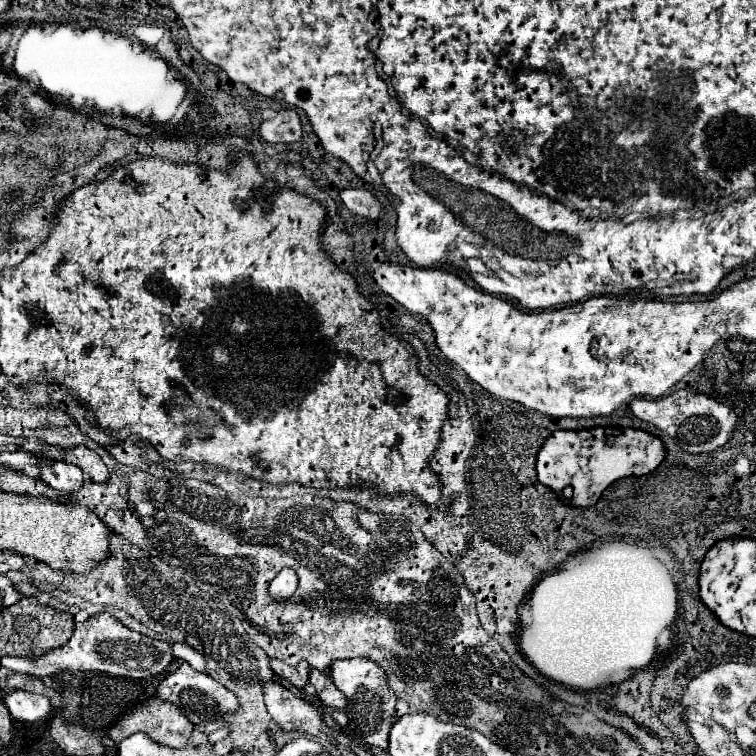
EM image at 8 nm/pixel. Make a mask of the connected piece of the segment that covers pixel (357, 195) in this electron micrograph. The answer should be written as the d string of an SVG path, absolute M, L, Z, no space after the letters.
M342 190L340 198L350 212L372 220L378 220L383 214L383 206L368 192L368 190Z

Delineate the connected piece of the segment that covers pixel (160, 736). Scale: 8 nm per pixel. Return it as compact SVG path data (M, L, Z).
M154 696L128 712L116 726L110 728L108 734L114 742L120 742L134 732L146 732L158 744L184 748L192 736L192 730L192 722L178 710L176 704Z

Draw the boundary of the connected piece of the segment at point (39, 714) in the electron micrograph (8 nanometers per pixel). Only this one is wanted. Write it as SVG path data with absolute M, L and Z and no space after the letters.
M14 690L12 694L6 694L4 704L16 720L42 720L52 714L50 698L28 690Z

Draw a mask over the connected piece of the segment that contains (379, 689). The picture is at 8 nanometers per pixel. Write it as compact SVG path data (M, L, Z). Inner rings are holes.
M358 656L358 658L348 658L348 660L332 660L330 664L330 676L334 686L346 696L348 706L346 706L346 716L348 724L352 726L354 732L358 732L368 744L386 748L388 744L388 732L394 724L394 704L396 696L386 684L386 672L380 664L370 660L368 656Z

